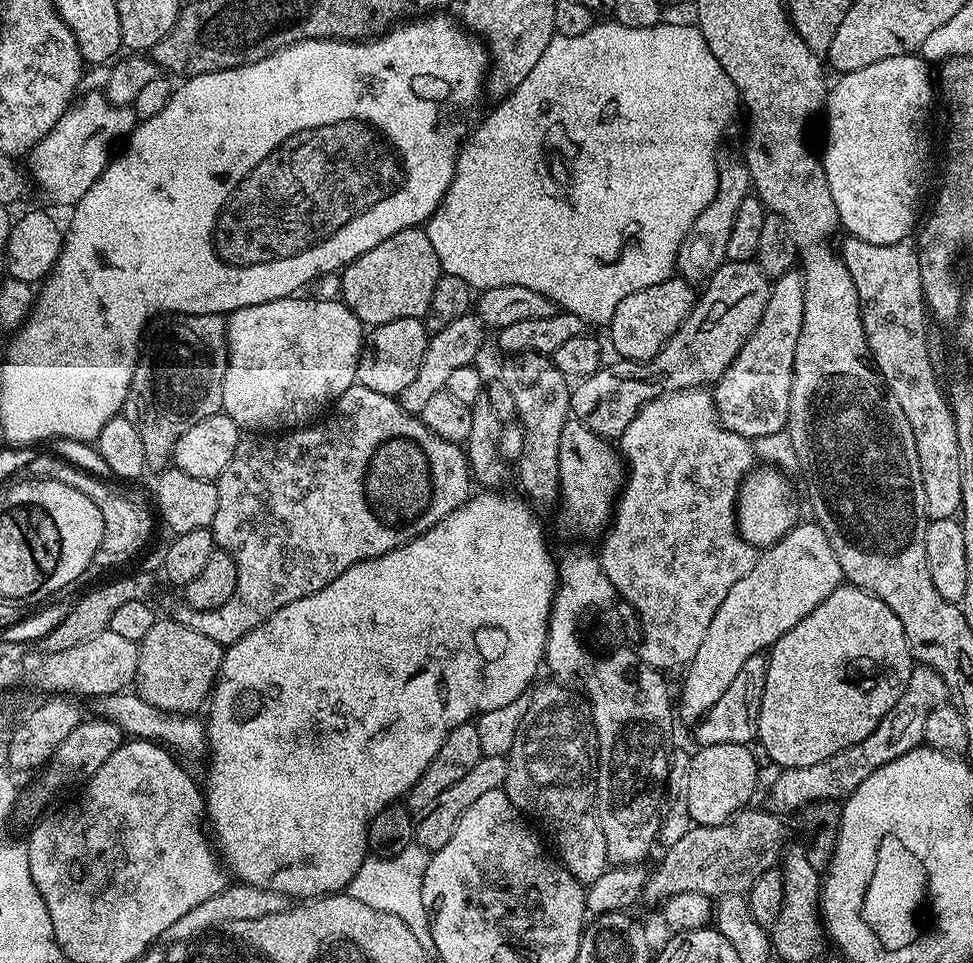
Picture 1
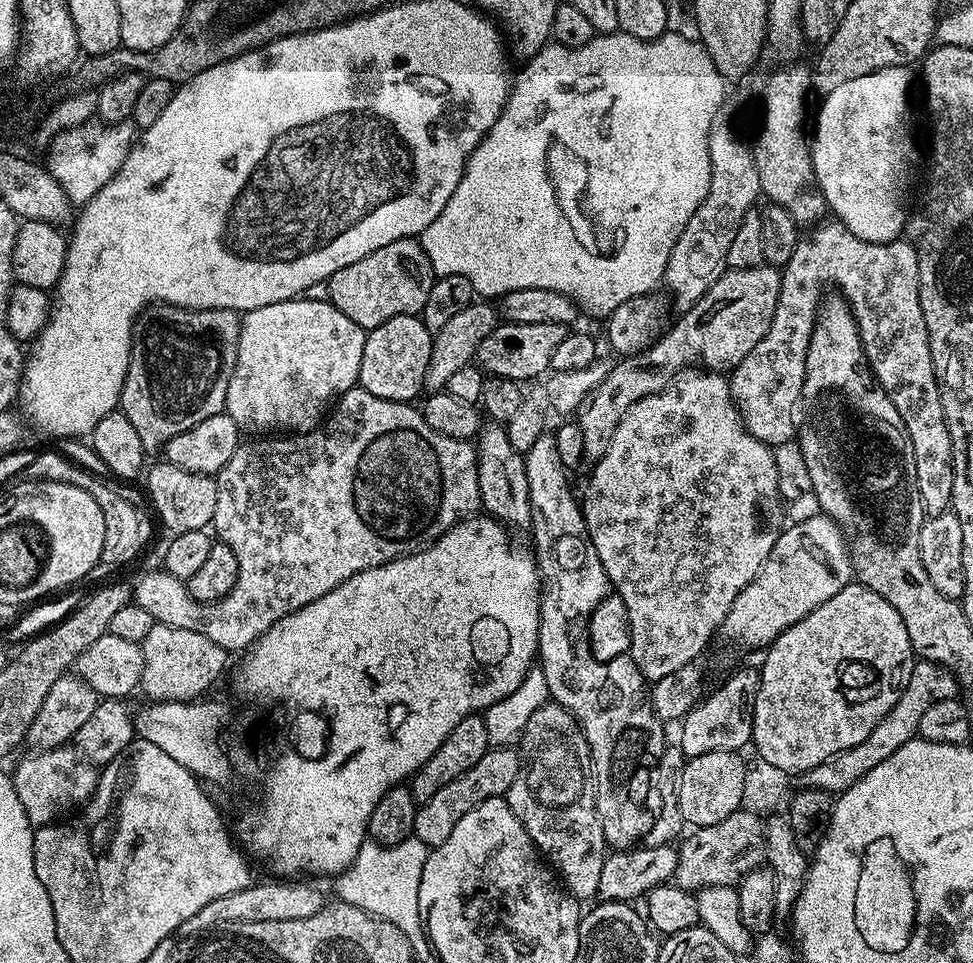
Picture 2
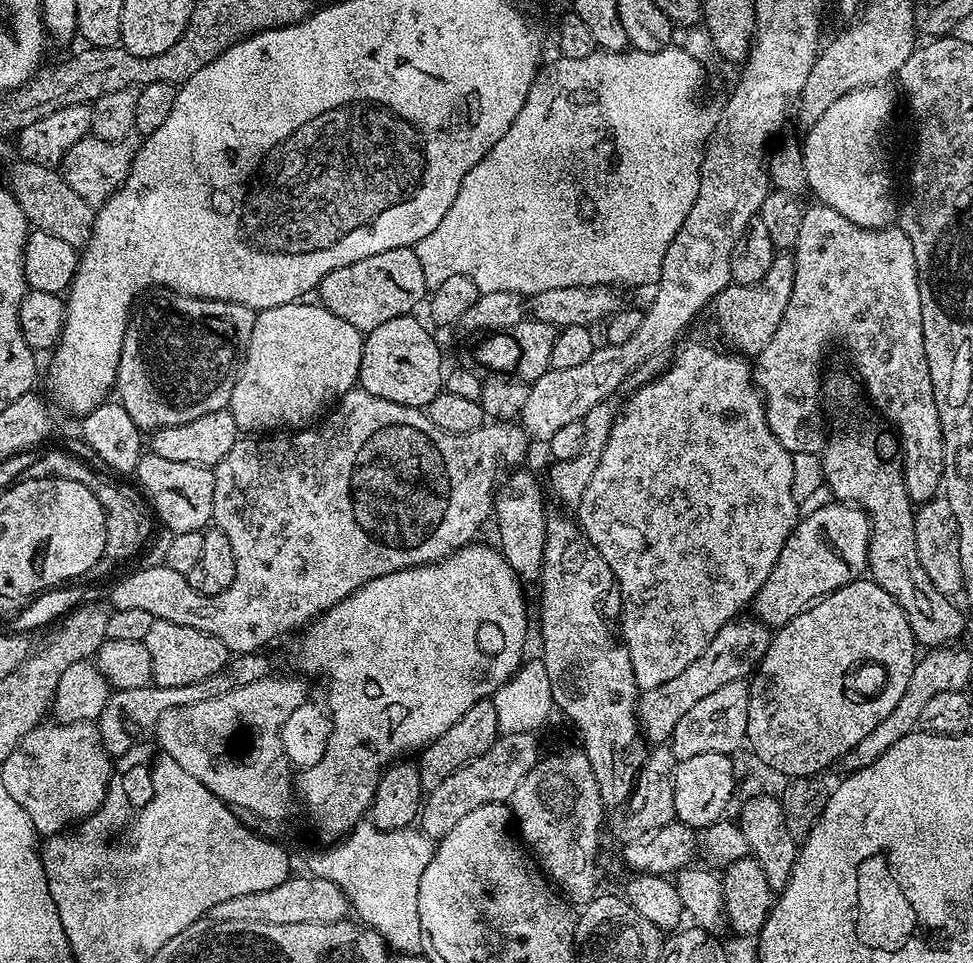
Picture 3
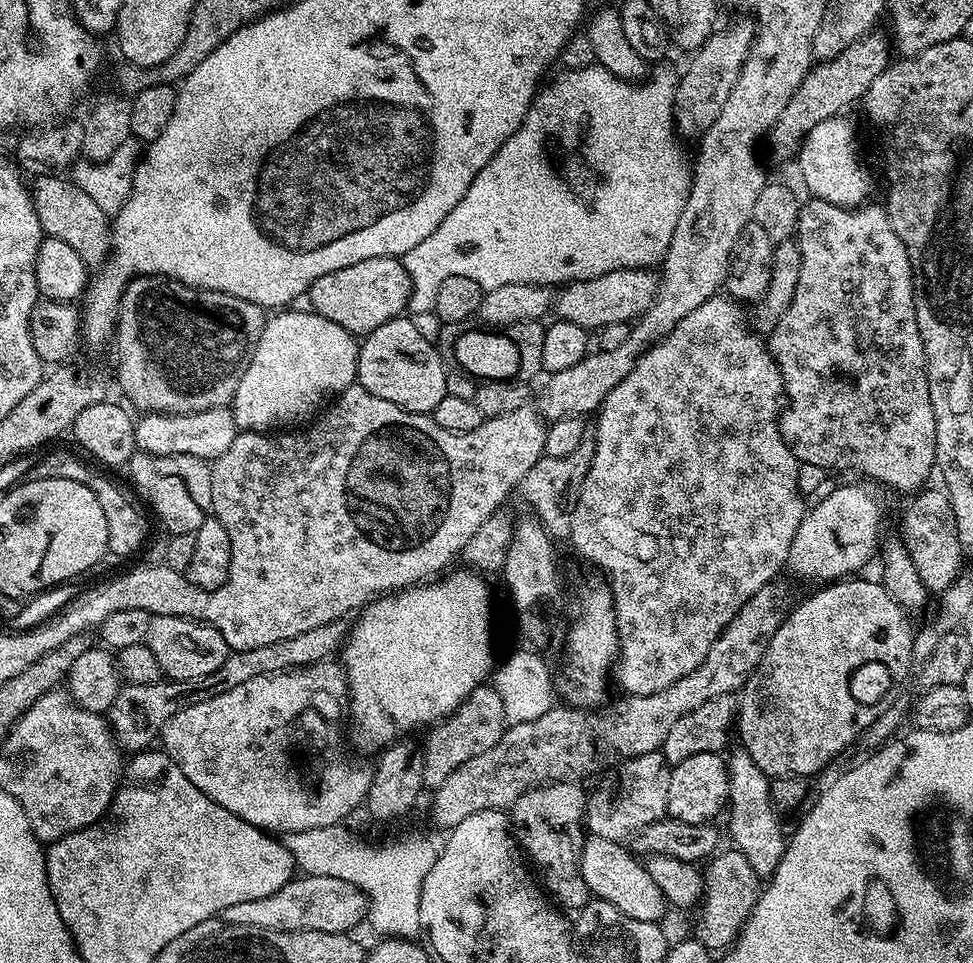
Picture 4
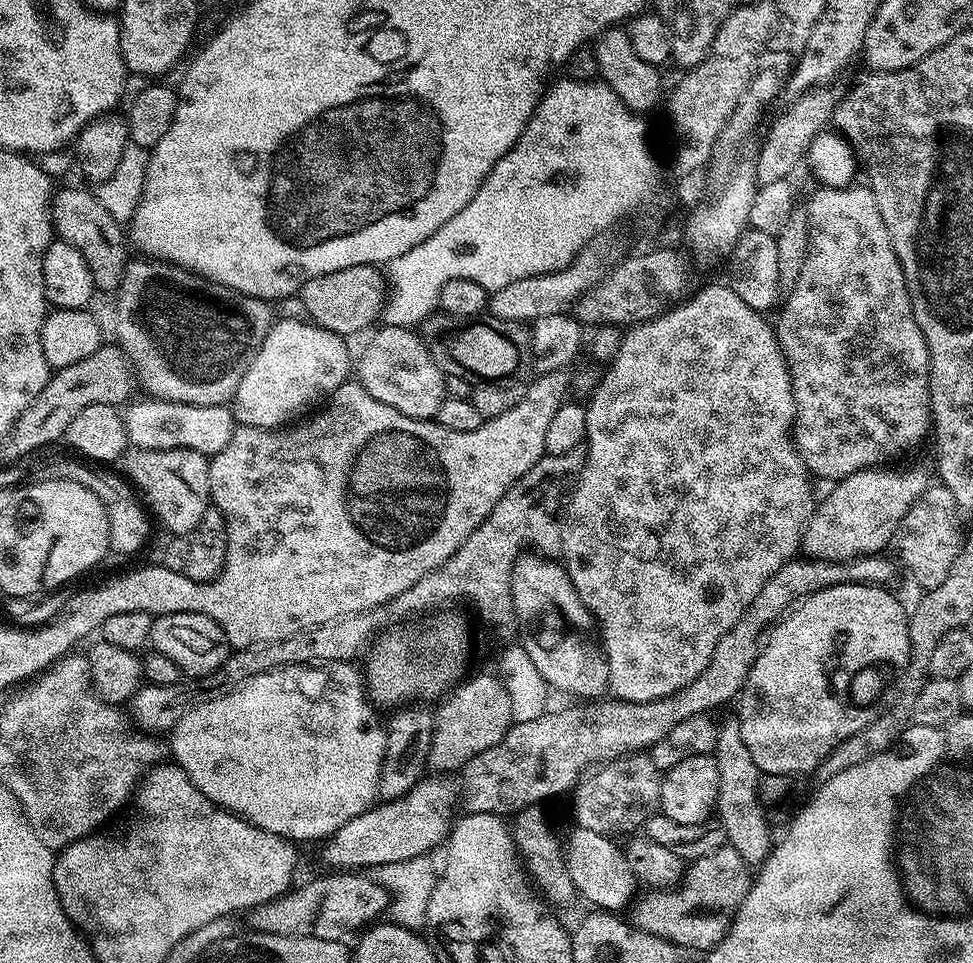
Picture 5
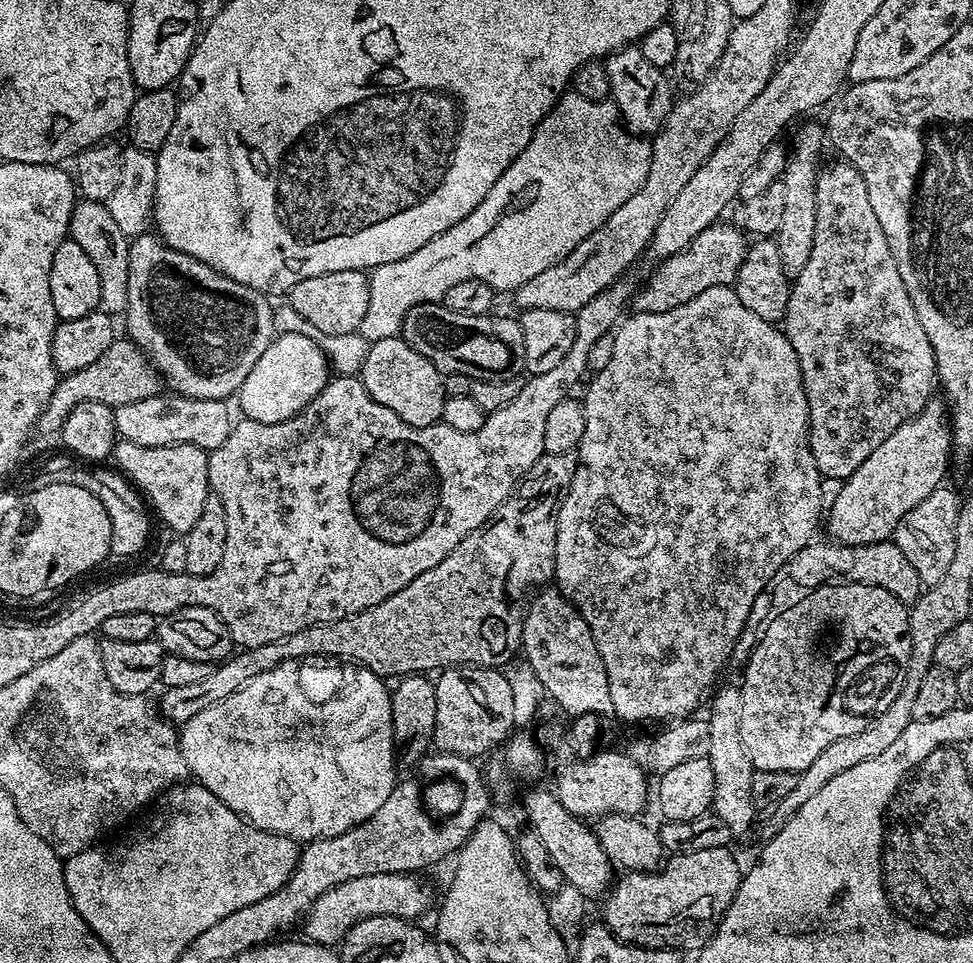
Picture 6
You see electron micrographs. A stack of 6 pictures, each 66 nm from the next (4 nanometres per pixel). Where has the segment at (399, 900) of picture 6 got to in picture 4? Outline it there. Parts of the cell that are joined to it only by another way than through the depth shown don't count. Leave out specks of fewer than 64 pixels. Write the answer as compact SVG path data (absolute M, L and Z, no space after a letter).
M297 875L282 890L274 890L267 898L254 898L250 902L237 902L235 906L226 906L219 919L227 927L254 926L281 934L292 932L343 932L351 933L365 923L368 915L368 898L358 886L342 882L342 878L325 876Z

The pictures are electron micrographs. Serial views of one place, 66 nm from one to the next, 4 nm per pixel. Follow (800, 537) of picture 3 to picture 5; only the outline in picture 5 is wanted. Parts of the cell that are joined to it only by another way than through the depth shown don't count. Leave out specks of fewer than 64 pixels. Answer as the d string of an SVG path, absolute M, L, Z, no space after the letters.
M877 466L874 468L863 468L861 472L855 472L854 474L850 474L845 480L836 481L836 485L834 486L834 494L830 496L830 498L826 498L825 501L817 503L816 511L812 513L812 517L810 518L810 522L806 526L806 530L804 531L804 543L802 545L802 552L805 557L814 559L814 560L853 560L854 558L858 558L859 556L874 556L885 551L884 548L893 543L894 537L896 535L896 531L898 530L898 526L902 522L902 518L906 518L906 510L910 506L914 506L914 502L917 500L921 494L925 492L930 487L930 479L928 480L928 476L923 472L920 468L888 468L892 466Z

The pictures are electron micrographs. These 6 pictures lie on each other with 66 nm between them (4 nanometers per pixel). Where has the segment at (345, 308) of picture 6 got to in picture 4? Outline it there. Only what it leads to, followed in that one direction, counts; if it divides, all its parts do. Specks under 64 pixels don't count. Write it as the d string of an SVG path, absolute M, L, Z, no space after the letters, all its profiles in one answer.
M394 256L382 258L366 258L362 262L354 262L354 266L342 266L342 270L330 270L330 274L322 274L318 282L309 286L306 300L309 300L311 311L322 318L330 318L330 322L338 322L342 330L352 333L357 338L369 336L378 326L395 320L408 308L408 300L412 296L410 274L404 268L403 259Z

